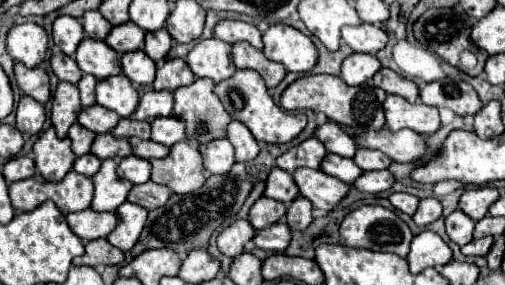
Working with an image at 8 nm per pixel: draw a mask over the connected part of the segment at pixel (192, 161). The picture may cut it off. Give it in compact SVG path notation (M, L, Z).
M187 141L175 143L167 157L151 159L151 181L167 185L173 193L193 193L203 179L201 153Z

